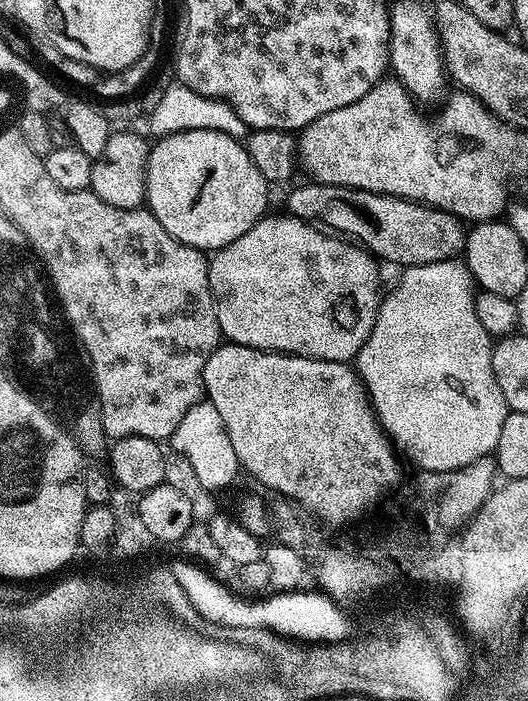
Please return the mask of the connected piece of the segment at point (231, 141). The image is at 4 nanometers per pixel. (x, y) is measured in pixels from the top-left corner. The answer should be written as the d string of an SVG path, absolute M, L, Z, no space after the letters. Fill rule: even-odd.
M187 128L185 132L175 132L169 136L161 136L155 143L151 145L148 153L148 195L146 197L146 207L149 212L156 215L158 222L162 222L162 226L175 240L181 240L182 243L188 244L191 248L219 250L225 248L230 242L234 242L234 238L242 238L242 234L246 234L246 230L253 228L269 211L268 191L270 191L270 185L258 170L258 166L251 160L251 154L248 152L247 147L237 137L227 136L214 130L190 130Z

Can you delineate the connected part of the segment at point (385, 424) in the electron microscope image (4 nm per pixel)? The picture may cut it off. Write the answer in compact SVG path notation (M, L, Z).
M453 258L442 262L430 262L429 264L413 264L405 267L401 272L404 273L401 274L396 289L389 296L387 293L380 301L380 312L376 315L376 321L366 338L366 342L360 347L360 353L356 356L354 367L361 384L364 385L364 391L367 393L371 408L379 421L379 426L386 433L387 439L401 453L404 451L417 464L417 469L438 472L456 471L478 459L491 457L495 453L498 437L502 434L502 422L506 422L510 411L506 398L502 398L502 390L494 378L494 370L492 369L494 338L486 330L486 326L482 326L482 322L478 322L477 289L474 287L472 273L469 272L467 263Z

